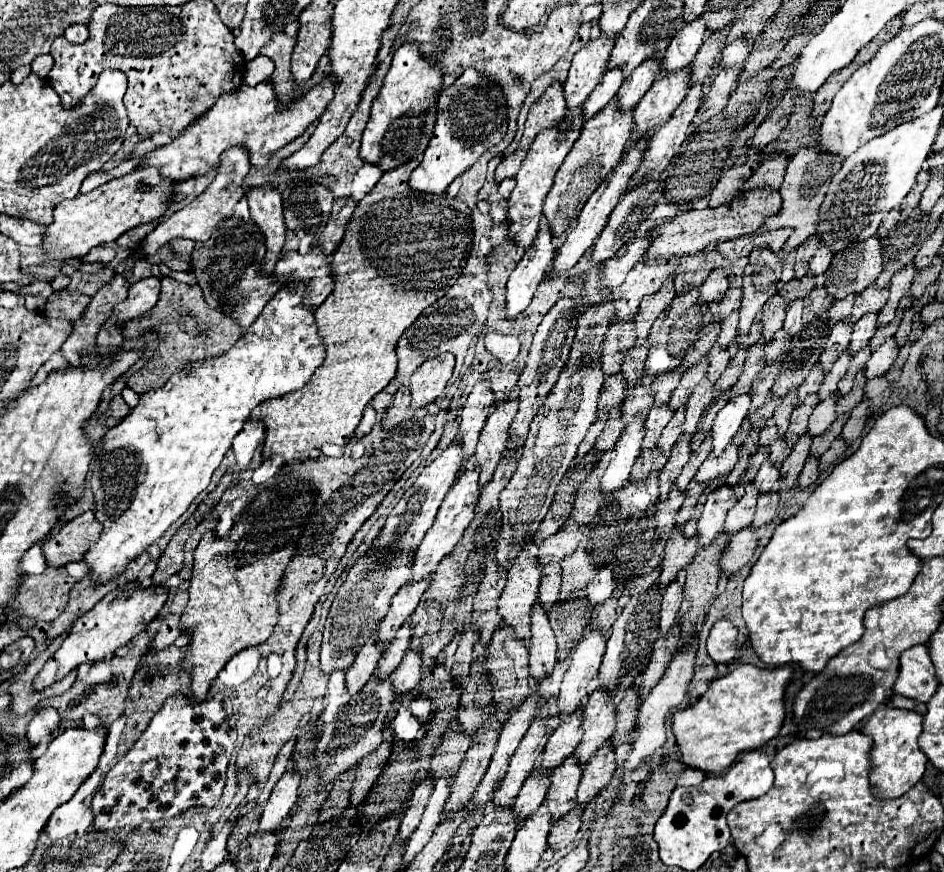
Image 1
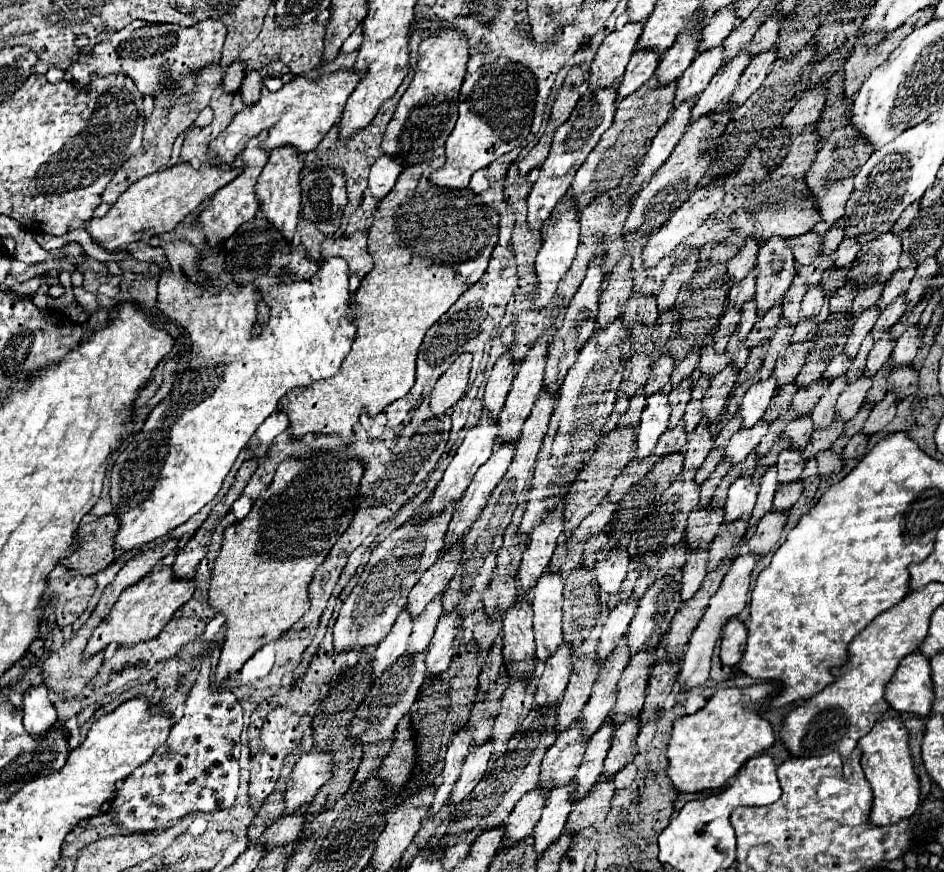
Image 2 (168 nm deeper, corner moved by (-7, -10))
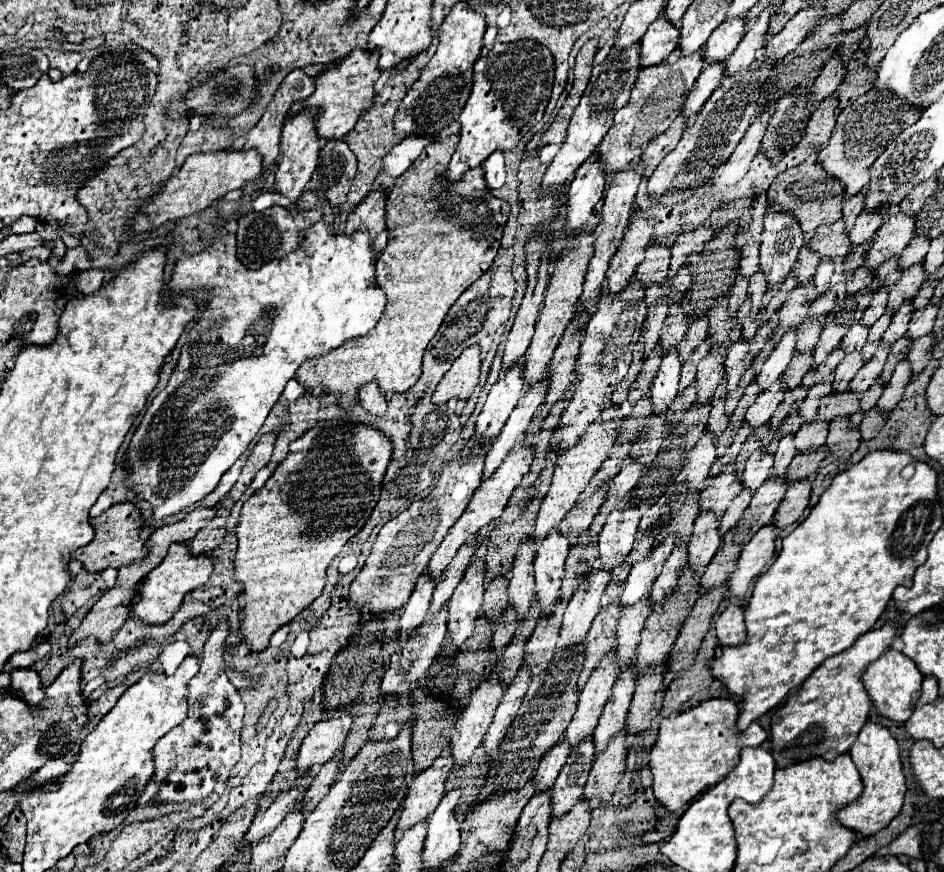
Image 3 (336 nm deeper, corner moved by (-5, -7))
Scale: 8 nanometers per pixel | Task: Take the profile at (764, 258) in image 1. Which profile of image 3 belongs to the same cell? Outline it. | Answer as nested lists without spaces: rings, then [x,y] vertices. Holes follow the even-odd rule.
[[[774,208],[766,210],[760,264],[770,286],[780,284],[792,270],[798,250],[804,244],[804,232],[794,214]]]

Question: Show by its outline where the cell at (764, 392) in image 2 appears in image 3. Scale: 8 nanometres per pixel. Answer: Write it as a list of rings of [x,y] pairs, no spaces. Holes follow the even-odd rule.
[[[796,328],[786,330],[786,334],[782,336],[782,340],[778,342],[778,346],[772,350],[770,358],[764,362],[756,382],[760,388],[768,388],[772,382],[776,382],[780,378],[780,374],[788,368],[792,356],[796,350]]]

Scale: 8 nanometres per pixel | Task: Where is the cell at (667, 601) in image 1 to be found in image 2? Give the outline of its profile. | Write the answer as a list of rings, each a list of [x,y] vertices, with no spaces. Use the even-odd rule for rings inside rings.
[[[694,551],[688,555],[686,565],[682,567],[682,571],[684,571],[682,589],[680,589],[682,603],[688,603],[688,599],[692,599],[694,593],[700,589],[704,577],[706,577],[706,563],[708,563],[706,551]]]

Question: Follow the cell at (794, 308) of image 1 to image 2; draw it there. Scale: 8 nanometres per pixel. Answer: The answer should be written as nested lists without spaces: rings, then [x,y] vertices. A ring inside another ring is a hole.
[[[812,287],[808,289],[804,301],[802,301],[802,315],[804,319],[814,319],[820,313],[820,307],[824,303],[824,291],[820,287]]]

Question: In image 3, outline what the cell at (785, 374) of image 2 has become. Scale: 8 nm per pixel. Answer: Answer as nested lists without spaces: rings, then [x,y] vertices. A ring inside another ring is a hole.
[[[804,320],[800,326],[798,326],[798,346],[796,350],[798,352],[806,352],[806,350],[812,350],[820,338],[820,332],[822,332],[822,324],[818,320]]]

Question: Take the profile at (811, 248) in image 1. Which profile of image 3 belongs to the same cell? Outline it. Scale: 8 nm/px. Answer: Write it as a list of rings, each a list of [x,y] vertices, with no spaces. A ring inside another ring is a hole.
[[[866,190],[858,192],[856,196],[852,196],[848,202],[844,202],[844,224],[846,224],[846,230],[852,228],[852,224],[856,222],[858,214],[866,208]]]

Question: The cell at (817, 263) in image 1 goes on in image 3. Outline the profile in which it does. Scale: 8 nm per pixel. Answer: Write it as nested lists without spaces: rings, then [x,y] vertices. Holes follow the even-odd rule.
[[[862,212],[850,230],[850,240],[852,244],[864,244],[868,242],[874,232],[888,220],[890,214],[880,214],[880,212]]]

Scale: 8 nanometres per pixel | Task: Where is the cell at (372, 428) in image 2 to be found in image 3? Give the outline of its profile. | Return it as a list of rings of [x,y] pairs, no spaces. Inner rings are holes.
[[[372,380],[360,388],[360,402],[370,414],[382,416],[386,412],[386,396],[378,390],[376,380]]]

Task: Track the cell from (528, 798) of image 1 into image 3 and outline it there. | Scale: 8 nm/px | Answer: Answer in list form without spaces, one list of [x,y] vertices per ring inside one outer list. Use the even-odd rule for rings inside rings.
[[[614,648],[604,656],[604,660],[600,660],[600,664],[596,666],[596,670],[590,674],[582,694],[580,694],[580,702],[578,702],[578,710],[568,726],[568,730],[564,732],[564,738],[574,746],[580,744],[580,740],[584,736],[588,736],[588,732],[594,732],[596,722],[604,710],[604,704],[610,696],[610,690],[616,682],[618,674],[616,674],[616,656],[614,656]]]

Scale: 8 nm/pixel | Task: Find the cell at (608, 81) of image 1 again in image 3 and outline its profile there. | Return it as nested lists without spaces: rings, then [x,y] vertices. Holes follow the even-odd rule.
[[[658,18],[654,20],[640,46],[642,46],[642,56],[640,56],[640,64],[642,68],[648,68],[648,66],[654,66],[654,64],[660,64],[662,60],[668,58],[668,54],[678,46],[678,40],[680,40],[680,28],[670,24],[670,20],[666,18]]]

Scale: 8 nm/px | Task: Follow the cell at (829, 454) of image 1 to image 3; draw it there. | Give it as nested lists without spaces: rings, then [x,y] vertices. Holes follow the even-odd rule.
[[[872,408],[870,412],[866,412],[866,414],[864,414],[864,422],[860,424],[862,440],[870,440],[870,438],[874,438],[874,436],[880,432],[880,428],[884,426],[884,422],[886,422],[886,416],[880,414],[878,408]]]

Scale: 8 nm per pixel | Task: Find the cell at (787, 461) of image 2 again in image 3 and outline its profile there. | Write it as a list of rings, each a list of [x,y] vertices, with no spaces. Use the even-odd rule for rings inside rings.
[[[814,418],[812,422],[804,422],[802,428],[796,432],[796,448],[798,452],[812,452],[826,442],[828,436],[828,420]]]

